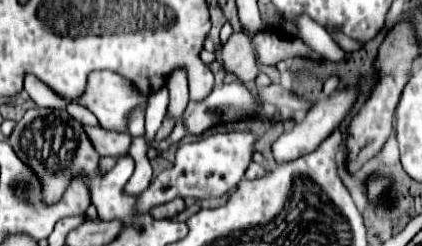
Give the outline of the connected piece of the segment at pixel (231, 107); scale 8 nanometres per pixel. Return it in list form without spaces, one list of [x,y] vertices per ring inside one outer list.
[[[223,84],[215,86],[209,98],[203,102],[189,102],[183,122],[187,126],[187,132],[201,134],[213,124],[227,122],[227,120],[239,120],[245,114],[253,114],[259,102],[255,96],[241,84]]]

